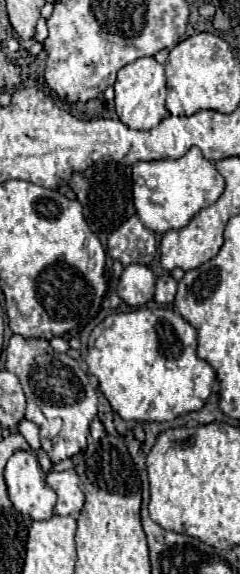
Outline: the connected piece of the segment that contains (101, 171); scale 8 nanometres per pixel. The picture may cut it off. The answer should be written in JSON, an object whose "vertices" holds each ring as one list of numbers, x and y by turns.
{"vertices":[[92,163,86,171,78,171,70,179,70,187,76,193,80,205,84,207,84,217,88,221,88,227,96,237,100,237,102,243,106,243,108,235,118,229,126,219,130,219,134,211,132,203,132,167,120,165,120,163]]}

